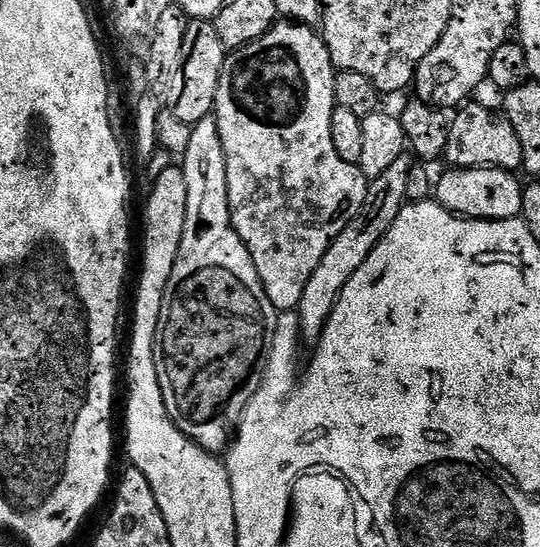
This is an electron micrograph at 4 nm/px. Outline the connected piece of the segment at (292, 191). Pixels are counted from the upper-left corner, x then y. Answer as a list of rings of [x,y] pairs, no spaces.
[[[279,20],[267,34],[260,36],[260,40],[227,53],[226,63],[220,72],[220,84],[216,88],[212,117],[218,121],[220,140],[224,144],[230,219],[234,225],[234,231],[238,233],[240,240],[246,245],[252,256],[252,264],[256,264],[256,272],[264,284],[264,292],[268,296],[268,300],[272,300],[275,311],[278,312],[297,311],[300,296],[304,296],[304,287],[308,285],[308,279],[311,278],[312,272],[316,272],[320,260],[324,260],[324,252],[328,252],[328,248],[332,248],[332,240],[336,240],[336,236],[340,236],[340,232],[344,232],[344,228],[348,228],[348,224],[352,224],[352,220],[358,215],[360,208],[364,208],[368,179],[362,175],[359,166],[344,164],[344,160],[340,160],[340,156],[336,156],[336,148],[332,148],[332,112],[336,105],[334,100],[335,73],[336,67],[326,47],[326,41],[317,29],[300,22]]]

